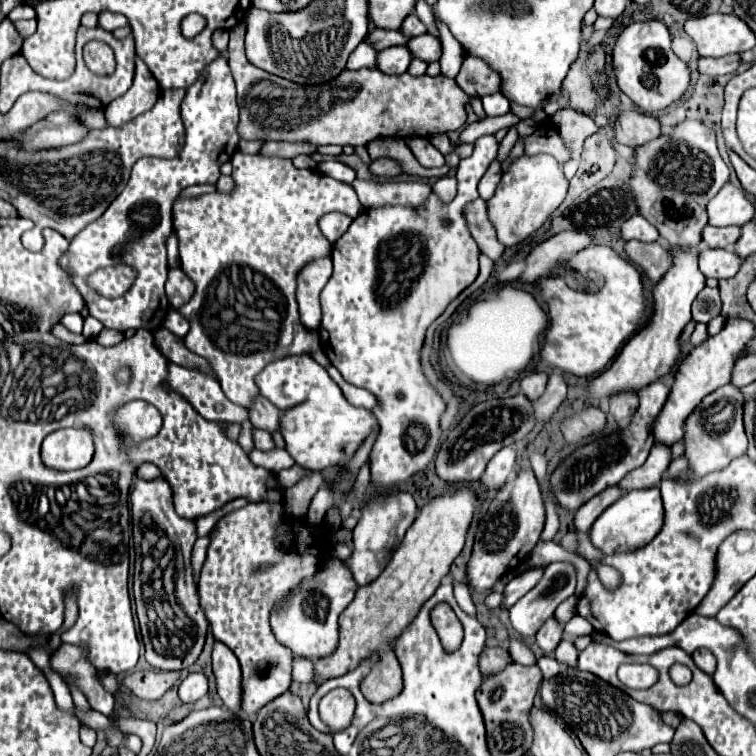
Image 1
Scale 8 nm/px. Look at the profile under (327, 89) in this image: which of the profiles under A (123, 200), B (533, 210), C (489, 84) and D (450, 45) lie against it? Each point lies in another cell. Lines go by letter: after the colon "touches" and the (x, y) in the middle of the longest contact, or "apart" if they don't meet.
A: touches (235, 94)
B: apart
C: touches (461, 89)
D: touches (446, 76)

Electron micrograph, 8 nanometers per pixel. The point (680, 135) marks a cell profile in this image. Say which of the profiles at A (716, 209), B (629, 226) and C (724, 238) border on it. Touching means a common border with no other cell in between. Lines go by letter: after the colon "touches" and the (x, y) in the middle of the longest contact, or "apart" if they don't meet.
A: touches (710, 199)
B: touches (652, 225)
C: touches (701, 234)

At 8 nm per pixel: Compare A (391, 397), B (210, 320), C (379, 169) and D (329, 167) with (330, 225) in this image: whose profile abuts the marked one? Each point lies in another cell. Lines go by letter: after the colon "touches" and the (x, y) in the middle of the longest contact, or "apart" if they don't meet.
A: touches (343, 233)
B: touches (325, 215)
C: apart
D: apart

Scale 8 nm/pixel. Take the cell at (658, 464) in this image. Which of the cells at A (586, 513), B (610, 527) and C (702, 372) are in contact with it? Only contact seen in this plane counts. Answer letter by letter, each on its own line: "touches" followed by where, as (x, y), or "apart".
A: touches (619, 489)
B: touches (641, 489)
C: touches (662, 444)

